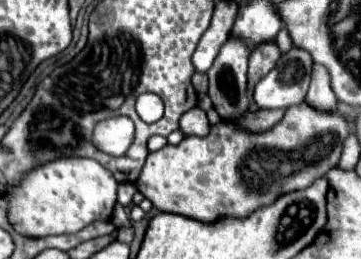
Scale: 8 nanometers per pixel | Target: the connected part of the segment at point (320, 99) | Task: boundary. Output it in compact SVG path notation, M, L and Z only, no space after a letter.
M314 65L314 75L312 75L312 83L306 95L306 103L310 103L310 107L314 107L316 111L334 111L336 109L336 95L330 87L330 75L322 65Z

